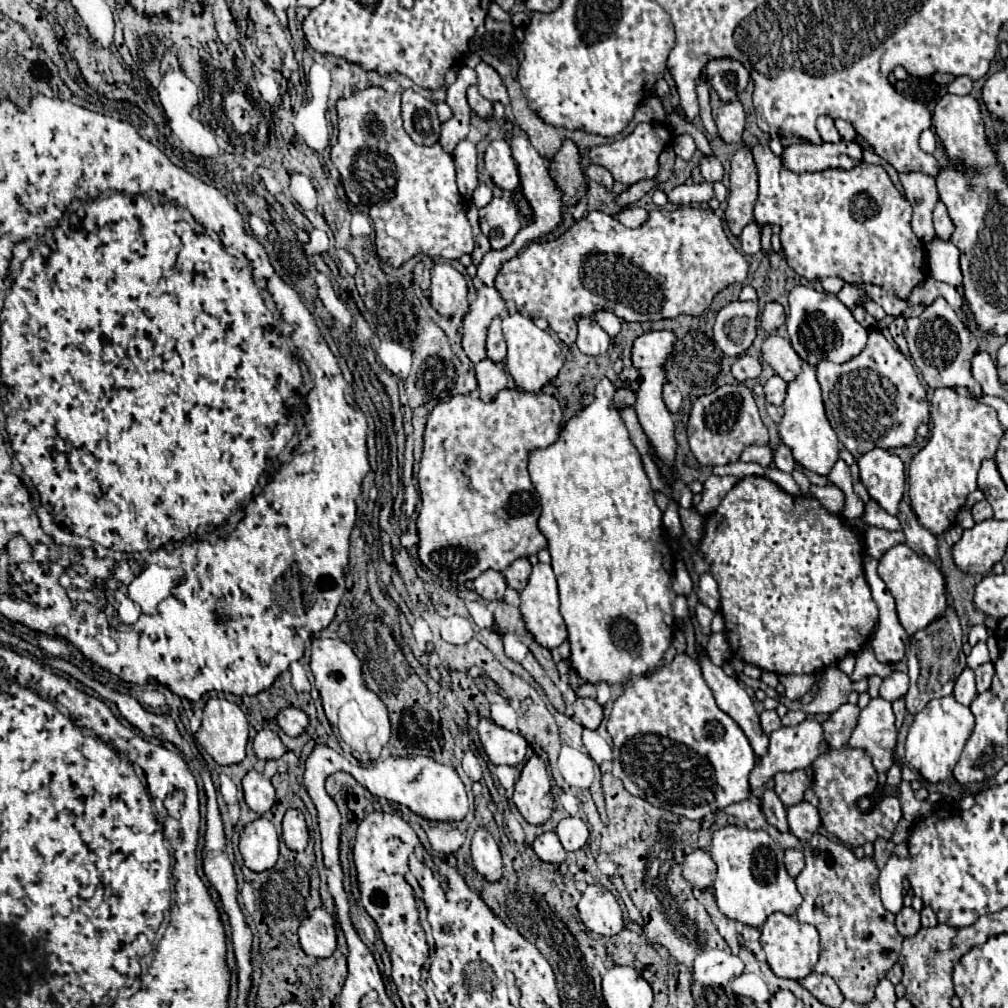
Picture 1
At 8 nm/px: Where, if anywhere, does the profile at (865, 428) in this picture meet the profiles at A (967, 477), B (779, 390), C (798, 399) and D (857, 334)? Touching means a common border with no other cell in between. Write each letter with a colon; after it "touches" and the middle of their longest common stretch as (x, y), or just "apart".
A: touches (929, 411)
B: apart
C: touches (824, 409)
D: touches (854, 356)

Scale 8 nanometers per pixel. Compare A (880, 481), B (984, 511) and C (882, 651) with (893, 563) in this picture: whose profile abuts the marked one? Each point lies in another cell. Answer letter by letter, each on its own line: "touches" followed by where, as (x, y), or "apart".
A: apart
B: apart
C: touches (893, 598)

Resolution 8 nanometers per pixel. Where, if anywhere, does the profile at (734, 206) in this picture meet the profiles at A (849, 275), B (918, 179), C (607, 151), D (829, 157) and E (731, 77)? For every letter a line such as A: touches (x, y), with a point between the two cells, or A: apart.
A: touches (757, 184)
B: apart
C: apart
D: apart
E: apart

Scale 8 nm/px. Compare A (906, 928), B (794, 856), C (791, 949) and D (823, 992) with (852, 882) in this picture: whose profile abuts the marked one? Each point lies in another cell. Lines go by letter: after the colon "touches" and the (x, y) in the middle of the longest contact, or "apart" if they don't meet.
A: touches (896, 928)
B: touches (804, 862)
C: touches (818, 938)
D: touches (833, 980)

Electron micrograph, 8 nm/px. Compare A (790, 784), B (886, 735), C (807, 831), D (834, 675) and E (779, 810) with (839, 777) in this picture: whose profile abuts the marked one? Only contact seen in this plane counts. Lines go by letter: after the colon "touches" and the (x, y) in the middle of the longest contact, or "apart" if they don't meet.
A: touches (809, 785)
B: touches (859, 747)
C: touches (815, 808)
D: touches (838, 706)
E: apart

